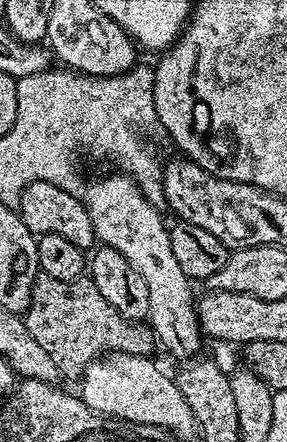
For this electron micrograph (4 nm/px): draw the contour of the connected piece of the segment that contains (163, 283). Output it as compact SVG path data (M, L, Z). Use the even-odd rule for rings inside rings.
M122 173L107 175L104 179L99 179L96 183L91 183L87 187L85 202L87 212L93 221L95 238L102 246L117 249L137 273L145 280L145 286L149 289L149 313L147 319L149 326L159 339L163 342L163 347L167 351L172 351L179 358L179 361L186 361L200 354L199 346L205 343L205 336L199 328L199 313L197 310L197 295L191 292L192 280L185 277L185 272L181 265L173 258L173 245L171 244L171 233L168 224L163 224L160 208L149 205L141 193L141 189L131 179L131 176Z

